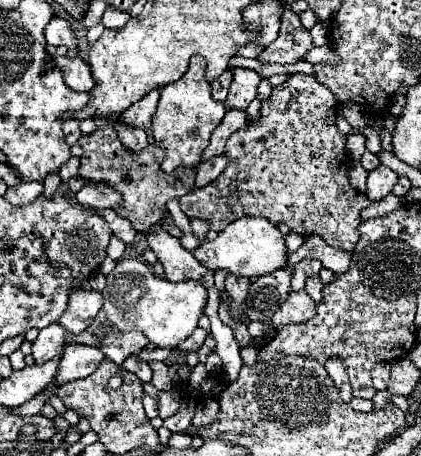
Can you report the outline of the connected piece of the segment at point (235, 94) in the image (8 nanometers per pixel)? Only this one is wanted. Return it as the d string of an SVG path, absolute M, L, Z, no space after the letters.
M235 68L233 74L235 74L235 78L231 82L231 90L225 100L225 106L245 110L249 106L249 102L257 98L257 86L261 82L261 76L247 68Z

